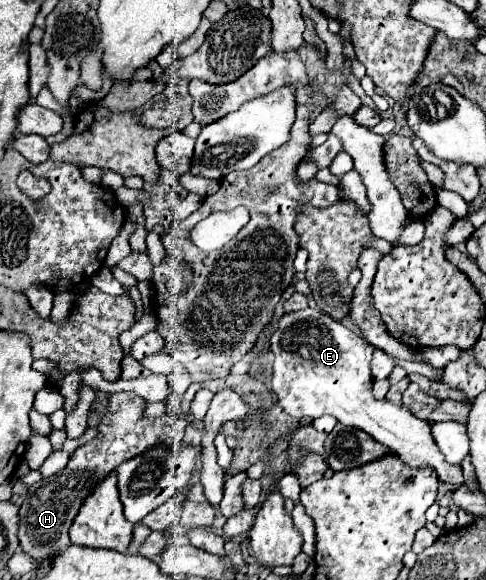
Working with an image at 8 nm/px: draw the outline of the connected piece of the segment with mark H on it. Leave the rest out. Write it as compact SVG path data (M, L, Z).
M134 392L112 394L110 406L106 408L106 414L102 416L102 420L98 424L98 436L94 440L90 440L88 444L84 444L82 448L78 448L70 456L70 462L62 472L30 486L28 496L20 506L18 538L20 538L20 546L34 560L48 564L50 556L54 556L56 552L64 550L70 544L68 528L70 528L82 500L90 494L90 490L108 472L112 472L122 462L142 454L144 450L152 448L158 442L170 442L174 446L178 446L182 442L184 428L188 422L182 418L176 418L172 414L164 414L160 418L146 418L144 416L146 406L148 406L148 402Z

